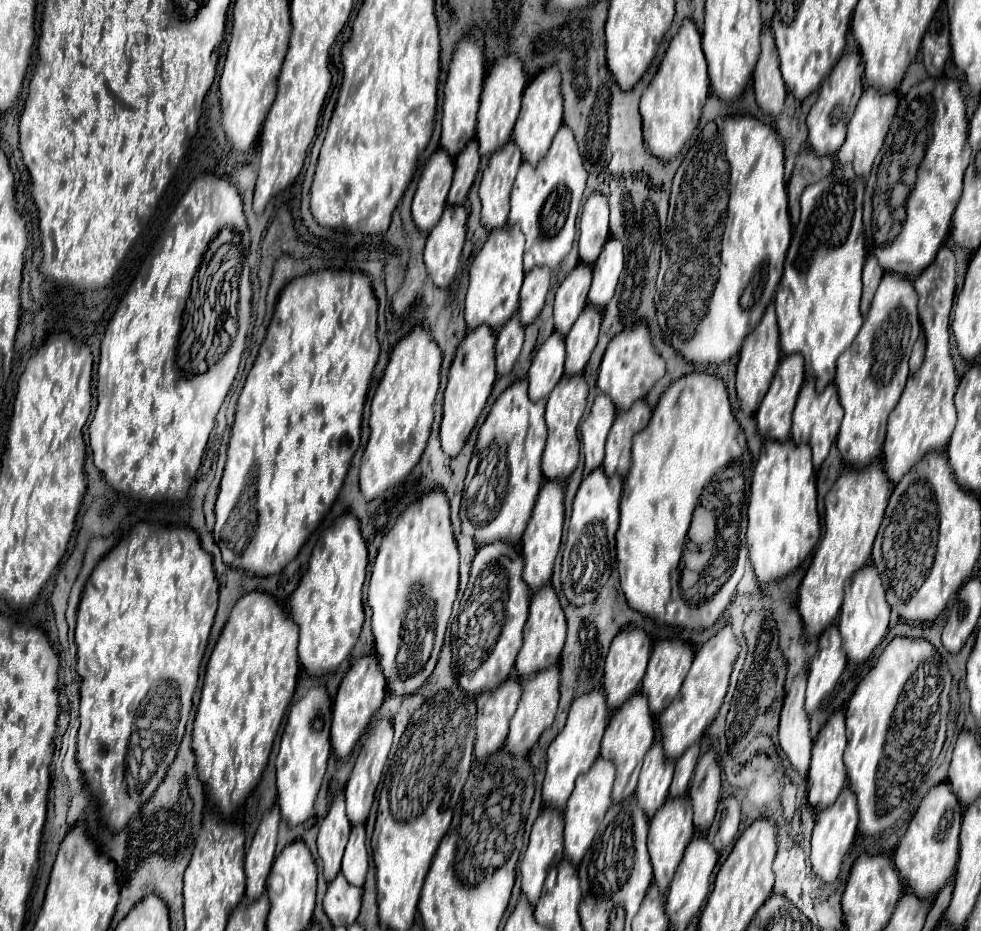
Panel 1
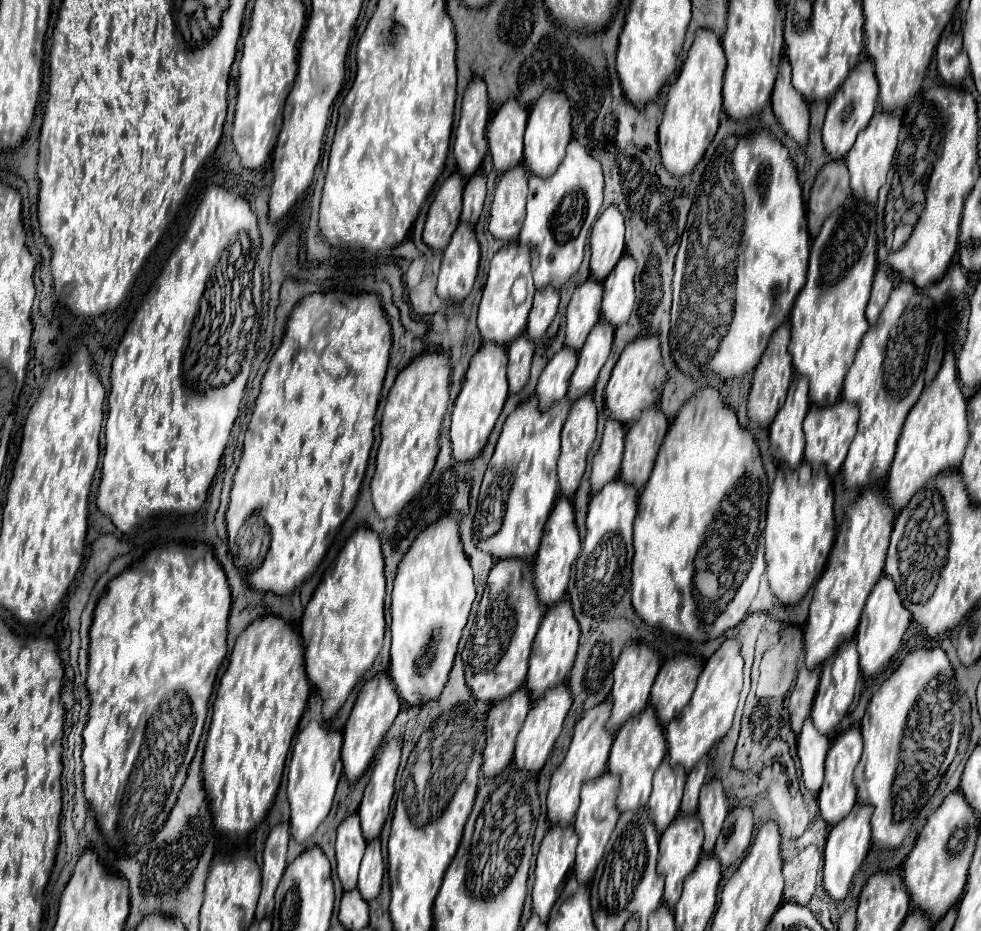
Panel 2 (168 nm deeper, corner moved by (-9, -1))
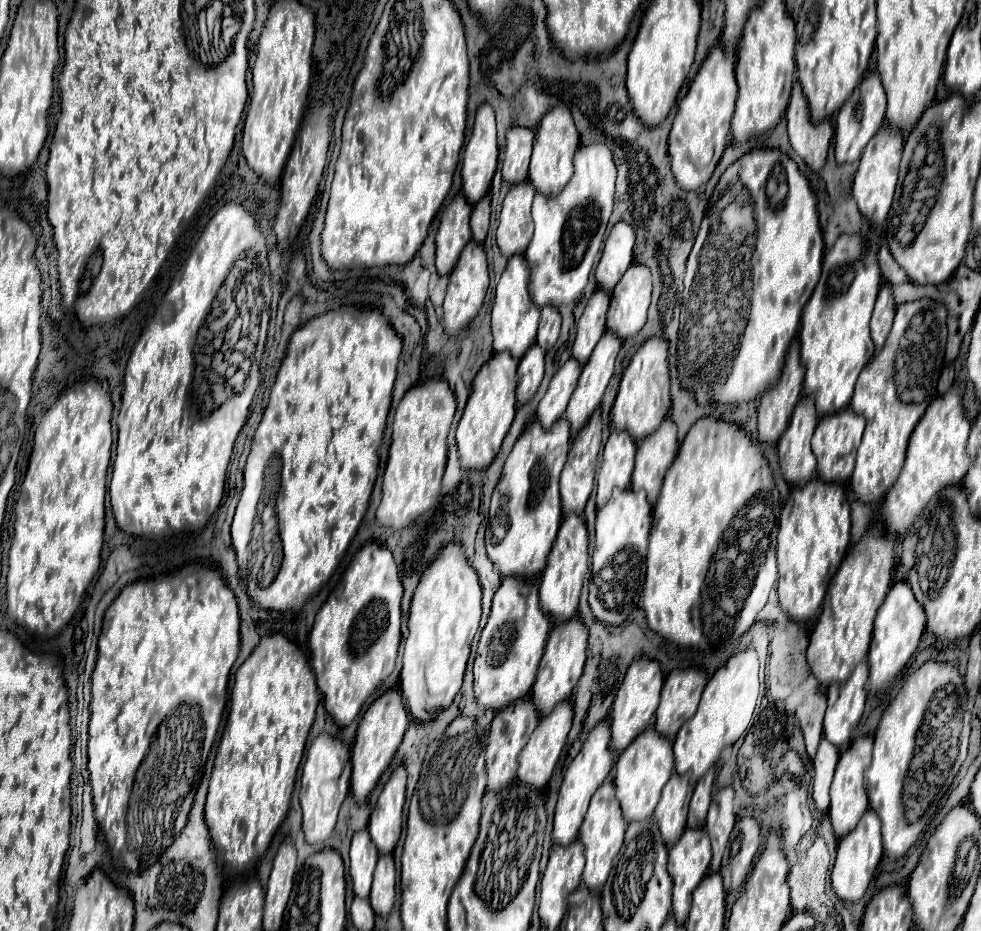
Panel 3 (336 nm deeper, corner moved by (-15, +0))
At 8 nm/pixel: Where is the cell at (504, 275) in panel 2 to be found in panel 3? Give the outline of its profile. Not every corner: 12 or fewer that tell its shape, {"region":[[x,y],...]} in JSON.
{"region":[[514,256],[496,288],[494,352],[520,360],[536,344],[540,308],[530,266]]}

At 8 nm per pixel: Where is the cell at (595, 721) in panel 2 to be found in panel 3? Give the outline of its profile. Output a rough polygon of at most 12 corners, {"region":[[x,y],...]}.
{"region":[[600,722],[560,786],[554,844],[568,846],[610,774],[610,724]]}

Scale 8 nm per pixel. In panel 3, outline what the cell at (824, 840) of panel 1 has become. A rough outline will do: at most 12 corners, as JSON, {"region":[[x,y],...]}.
{"region":[[868,810],[838,844],[834,892],[858,902],[882,858],[880,816]]}

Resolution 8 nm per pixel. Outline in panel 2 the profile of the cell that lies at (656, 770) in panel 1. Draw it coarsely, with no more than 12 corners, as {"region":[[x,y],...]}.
{"region":[[668,759],[654,773],[648,801],[662,833],[680,813],[684,779]]}

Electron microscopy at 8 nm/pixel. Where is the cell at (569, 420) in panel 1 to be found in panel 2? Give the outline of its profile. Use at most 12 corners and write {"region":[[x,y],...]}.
{"region":[[592,393],[572,401],[558,481],[572,499],[596,439]]}

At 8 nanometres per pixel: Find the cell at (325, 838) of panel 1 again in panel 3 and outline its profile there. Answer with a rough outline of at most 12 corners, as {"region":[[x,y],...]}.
{"region":[[366,830],[350,846],[350,876],[358,898],[370,896],[378,850]]}

